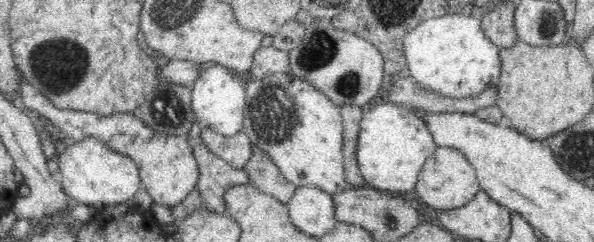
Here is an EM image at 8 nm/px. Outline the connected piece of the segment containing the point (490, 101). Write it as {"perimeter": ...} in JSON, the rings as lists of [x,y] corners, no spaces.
{"perimeter":[[[413,77],[393,79],[389,102],[405,105],[413,109],[424,109],[429,112],[460,112],[472,114],[477,109],[491,107],[495,104],[497,88],[491,86],[477,96],[451,98],[440,96],[431,88],[416,82]]]}

